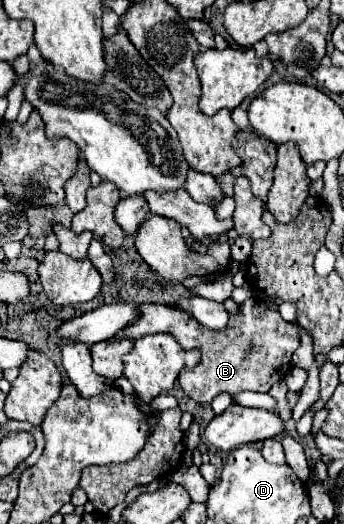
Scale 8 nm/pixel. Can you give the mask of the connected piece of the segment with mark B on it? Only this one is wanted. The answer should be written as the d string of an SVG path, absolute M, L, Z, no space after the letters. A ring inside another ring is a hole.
M259 298L245 300L241 304L241 316L233 316L225 332L213 332L203 328L191 314L183 312L175 306L165 304L141 304L137 312L137 320L133 320L127 330L123 330L129 340L137 340L139 336L165 332L175 336L175 340L183 348L201 350L203 364L203 382L179 382L183 392L197 400L199 404L211 404L211 400L221 394L239 394L239 392L269 392L269 388L283 380L291 370L291 354L299 348L299 328L285 322L275 308L265 308ZM249 346L253 350L247 354Z

